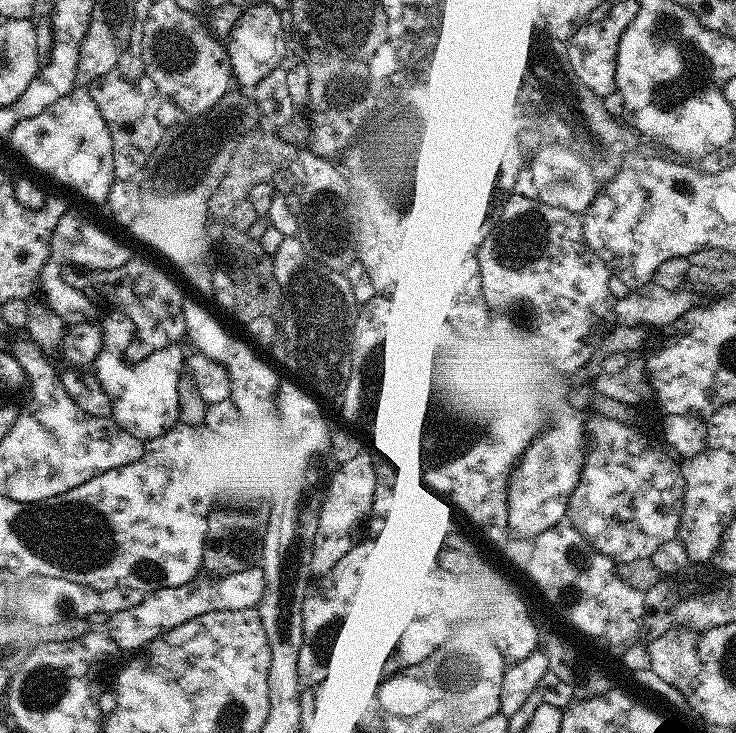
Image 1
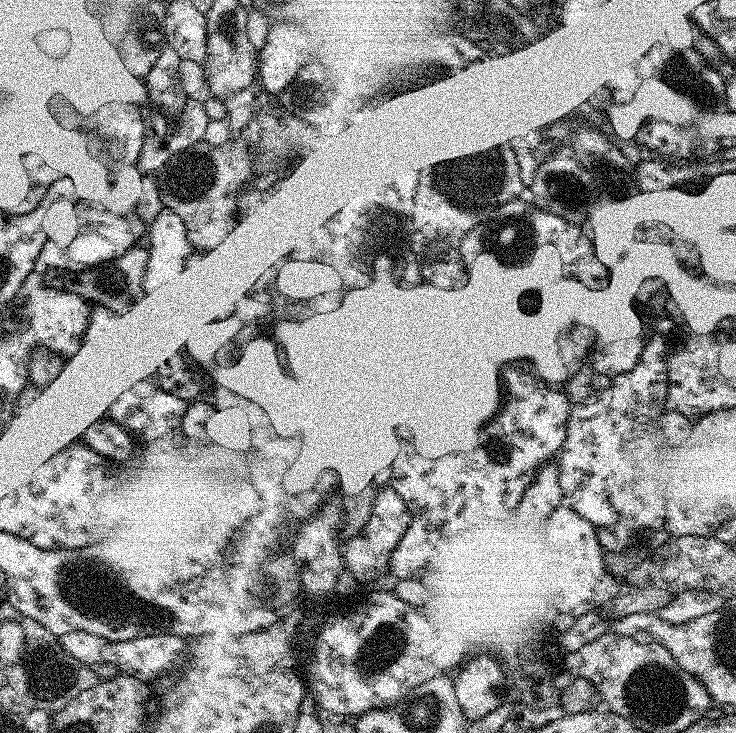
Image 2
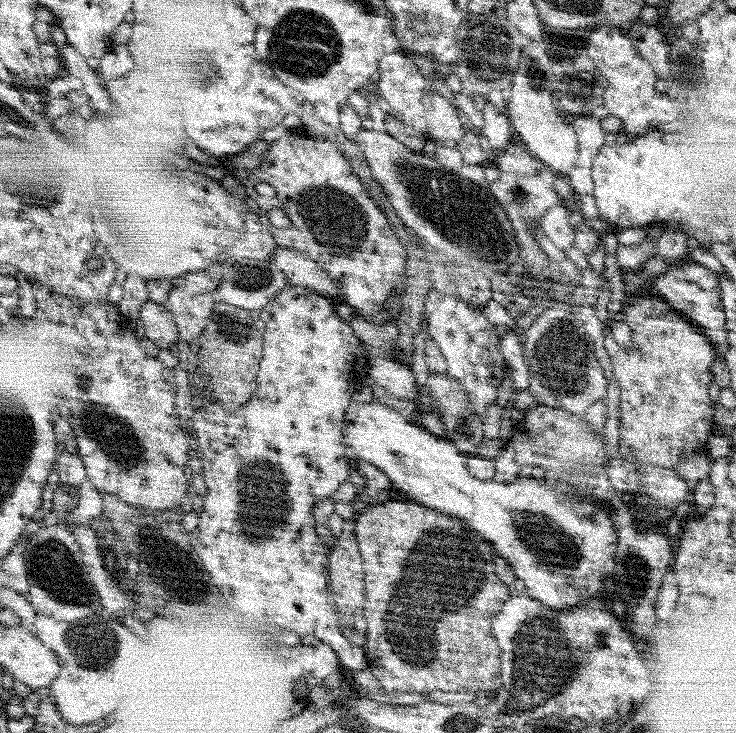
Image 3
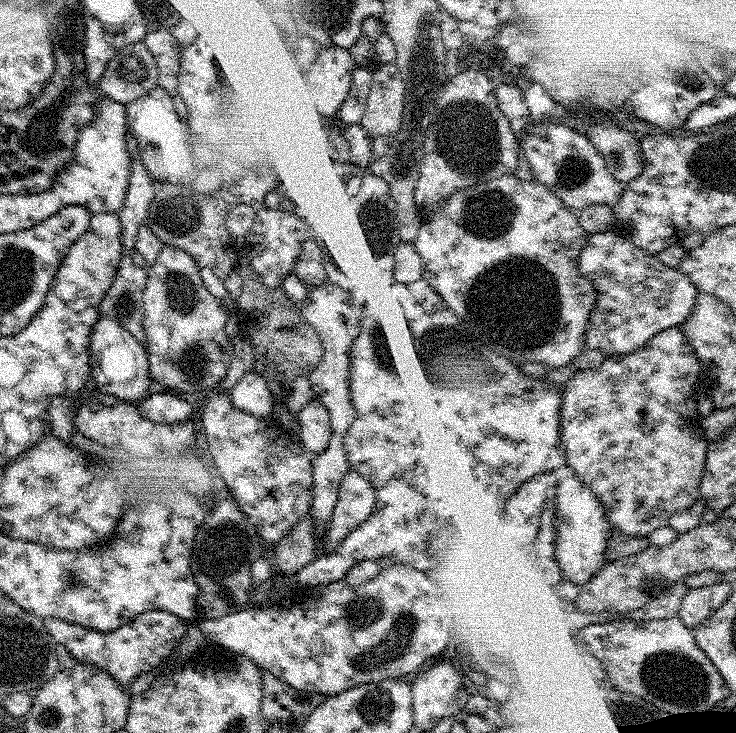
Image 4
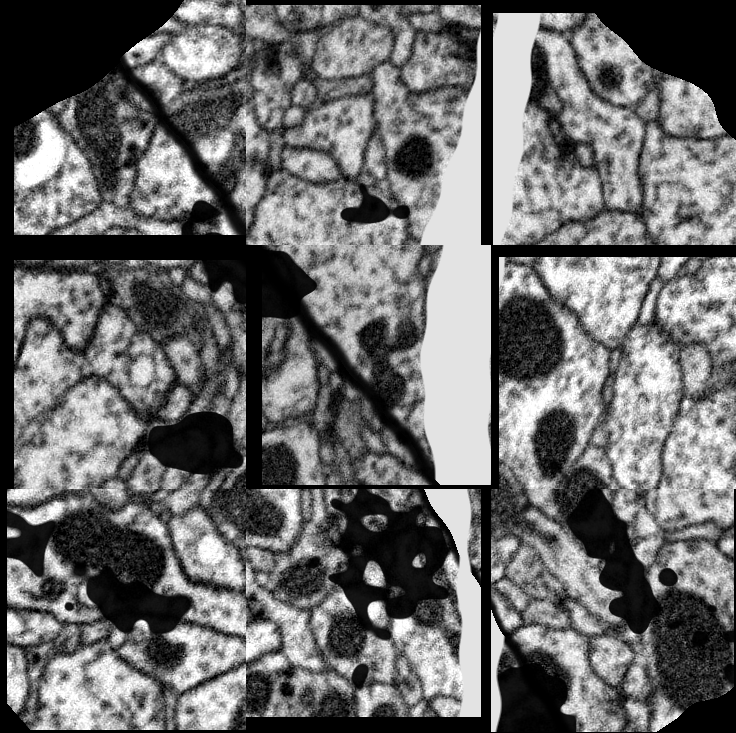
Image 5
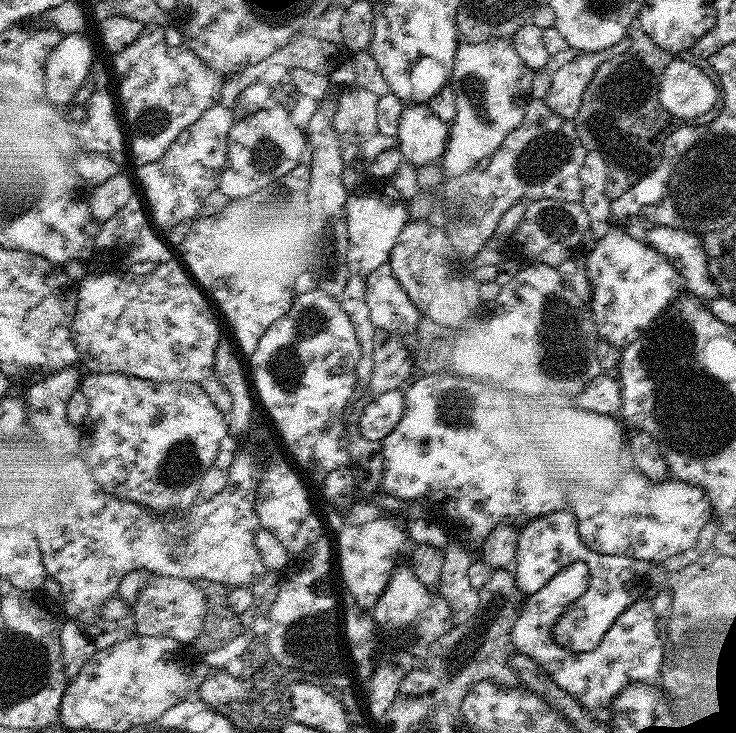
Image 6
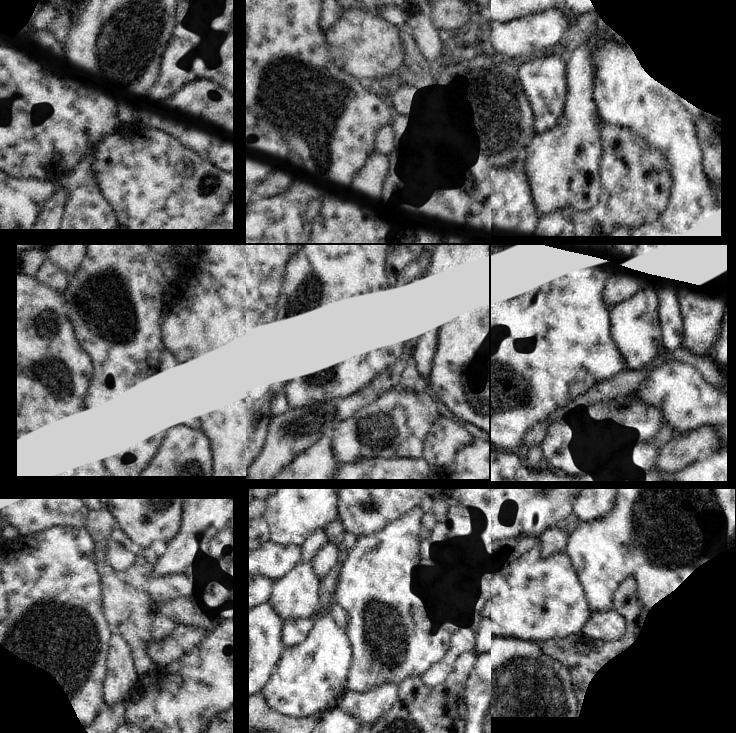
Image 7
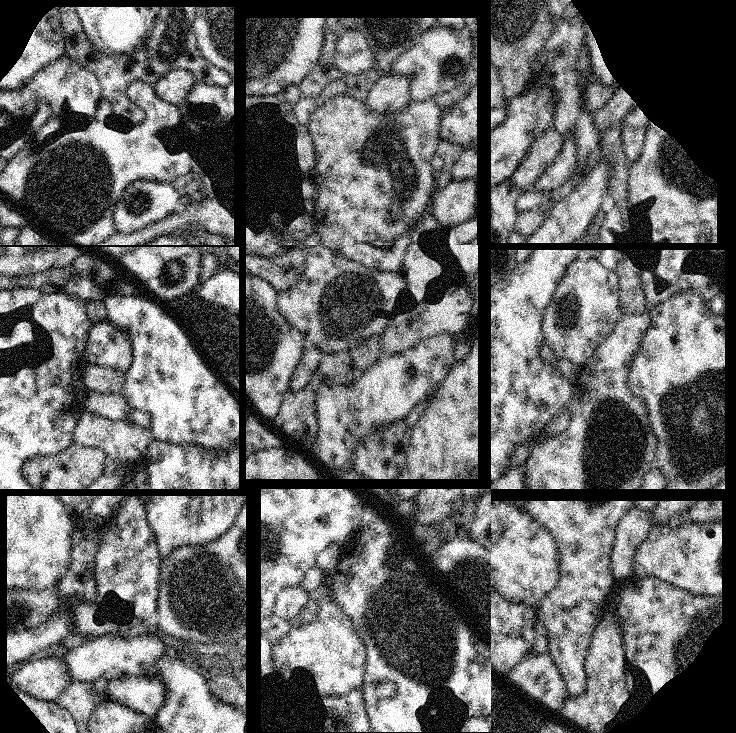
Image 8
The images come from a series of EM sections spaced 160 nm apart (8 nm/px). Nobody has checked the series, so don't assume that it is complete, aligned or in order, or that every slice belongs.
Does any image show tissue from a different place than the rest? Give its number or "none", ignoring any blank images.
3

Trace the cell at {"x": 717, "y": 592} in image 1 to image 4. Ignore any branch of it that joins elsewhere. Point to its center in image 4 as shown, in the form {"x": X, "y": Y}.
{"x": 699, "y": 604}

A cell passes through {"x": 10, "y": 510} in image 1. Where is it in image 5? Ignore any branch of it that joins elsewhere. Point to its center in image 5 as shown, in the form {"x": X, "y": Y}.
{"x": 47, "y": 368}

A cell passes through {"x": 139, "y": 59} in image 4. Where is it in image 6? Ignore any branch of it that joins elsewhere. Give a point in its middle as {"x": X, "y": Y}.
{"x": 567, "y": 84}

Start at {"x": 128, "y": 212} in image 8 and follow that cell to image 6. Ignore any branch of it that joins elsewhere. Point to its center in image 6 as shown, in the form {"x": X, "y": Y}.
{"x": 601, "y": 397}

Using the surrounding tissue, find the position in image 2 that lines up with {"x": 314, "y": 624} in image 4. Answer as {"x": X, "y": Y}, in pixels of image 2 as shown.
{"x": 353, "y": 637}

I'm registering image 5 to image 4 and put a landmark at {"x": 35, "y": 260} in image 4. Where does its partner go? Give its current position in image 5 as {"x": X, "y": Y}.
{"x": 185, "y": 653}

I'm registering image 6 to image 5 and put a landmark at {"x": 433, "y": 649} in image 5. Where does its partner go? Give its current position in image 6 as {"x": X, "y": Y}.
{"x": 493, "y": 82}

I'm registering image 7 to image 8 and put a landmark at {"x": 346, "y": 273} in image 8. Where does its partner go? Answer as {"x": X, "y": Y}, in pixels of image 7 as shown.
{"x": 396, "y": 450}

